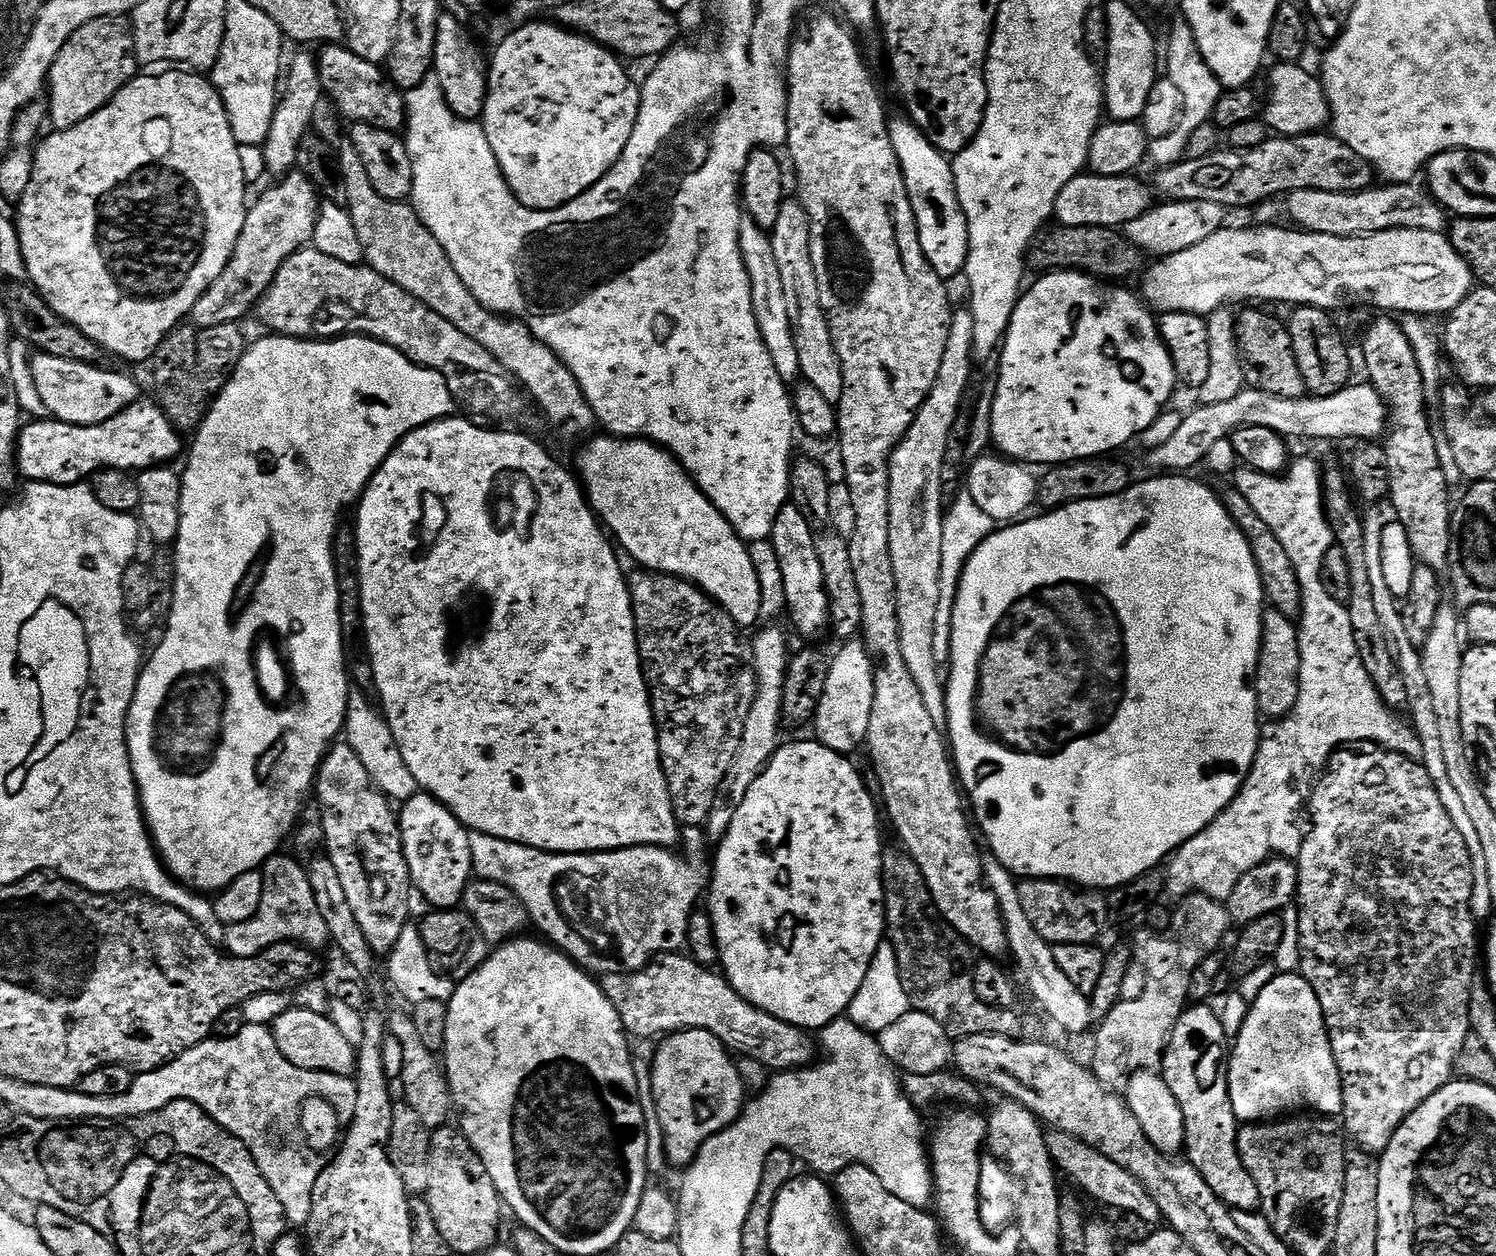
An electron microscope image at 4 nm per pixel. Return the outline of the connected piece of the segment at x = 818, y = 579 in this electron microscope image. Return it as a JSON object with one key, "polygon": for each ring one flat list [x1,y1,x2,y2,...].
{"polygon":[[789,502,778,514,772,527,770,545,776,551,776,560,780,563,780,580,784,583,784,600,788,603,788,612,792,615,792,624,804,636,816,636,829,627,828,595,824,589,822,562,818,558,817,537,812,537,813,525,807,516]]}

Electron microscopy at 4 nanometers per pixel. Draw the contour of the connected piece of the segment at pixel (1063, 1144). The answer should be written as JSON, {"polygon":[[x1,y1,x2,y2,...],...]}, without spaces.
{"polygon":[[1049,1131,1047,1141,1049,1154,1052,1156,1055,1167,1061,1173,1064,1171,1081,1188,1081,1190,1079,1189,1081,1193,1089,1192,1098,1203,1105,1204,1108,1208,1117,1208,1120,1212,1129,1212,1130,1215,1152,1224,1148,1226,1156,1226,1161,1223,1162,1217,1154,1198,1150,1198,1150,1194,1142,1186,1142,1182,1138,1182,1138,1178,1134,1178,1134,1174,1122,1170,1122,1166,1118,1166,1118,1162,1110,1162,1110,1158,1106,1158,1106,1154,1102,1154,1097,1148,1091,1148,1090,1145,1082,1143,1078,1138,1065,1132]]}

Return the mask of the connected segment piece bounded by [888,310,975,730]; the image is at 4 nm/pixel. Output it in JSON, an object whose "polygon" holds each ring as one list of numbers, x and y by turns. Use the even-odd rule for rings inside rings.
{"polygon":[[960,310,953,311,952,326,950,328,950,338,946,342,946,354,942,358,942,370,938,372,938,378,934,382,934,386,930,390,930,394,924,399,924,405,916,412,916,418,910,430,906,430,906,434,900,439,899,446,892,451,892,457,888,463,888,473,890,474,890,560,892,569,894,570,894,580,896,582,896,601,898,602,898,628,900,630,900,641,902,642,902,658,906,662,906,667,910,669,910,674,914,674,914,682,918,682,918,691,922,693,922,702,926,702,926,710,930,713,930,718,934,718,934,722,942,730,948,727,948,698,946,695,946,684,942,679,941,669,938,667,934,658,934,617,938,614,939,600,939,574,942,571,942,530,946,505,944,502,944,483,942,482,942,466,946,458,946,450,950,438,957,431,956,419,960,416,960,407,964,404,964,395,968,392,968,383,972,380,972,368,974,369,974,361,972,356,972,347,974,346,974,324,975,320,972,317,971,311]]}

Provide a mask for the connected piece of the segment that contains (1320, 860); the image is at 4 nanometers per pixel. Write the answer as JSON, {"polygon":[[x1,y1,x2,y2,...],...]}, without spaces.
{"polygon":[[1337,750,1332,753,1326,771,1317,779,1306,805,1307,815,1312,815,1312,829,1303,833,1304,841,1295,861,1298,870,1296,894,1300,908,1298,930,1301,944,1301,964,1298,972,1306,978,1306,982,1310,982,1314,994,1318,994,1318,1002,1324,1011,1334,1062,1342,1078,1343,1131,1351,1139,1352,1136,1356,1139,1357,1149,1382,1154,1404,1119,1453,1079,1458,1050,1462,1050,1462,1042,1466,1042,1472,1032,1470,994,1472,985,1478,980,1476,920,1472,917,1471,904,1476,876,1472,873,1474,861,1470,858,1470,850,1466,850,1462,834,1458,834,1457,827,1450,820,1450,814,1446,812,1446,806,1442,806,1442,798,1438,796,1438,790,1423,763,1419,759,1387,750,1356,751,1360,750]]}

